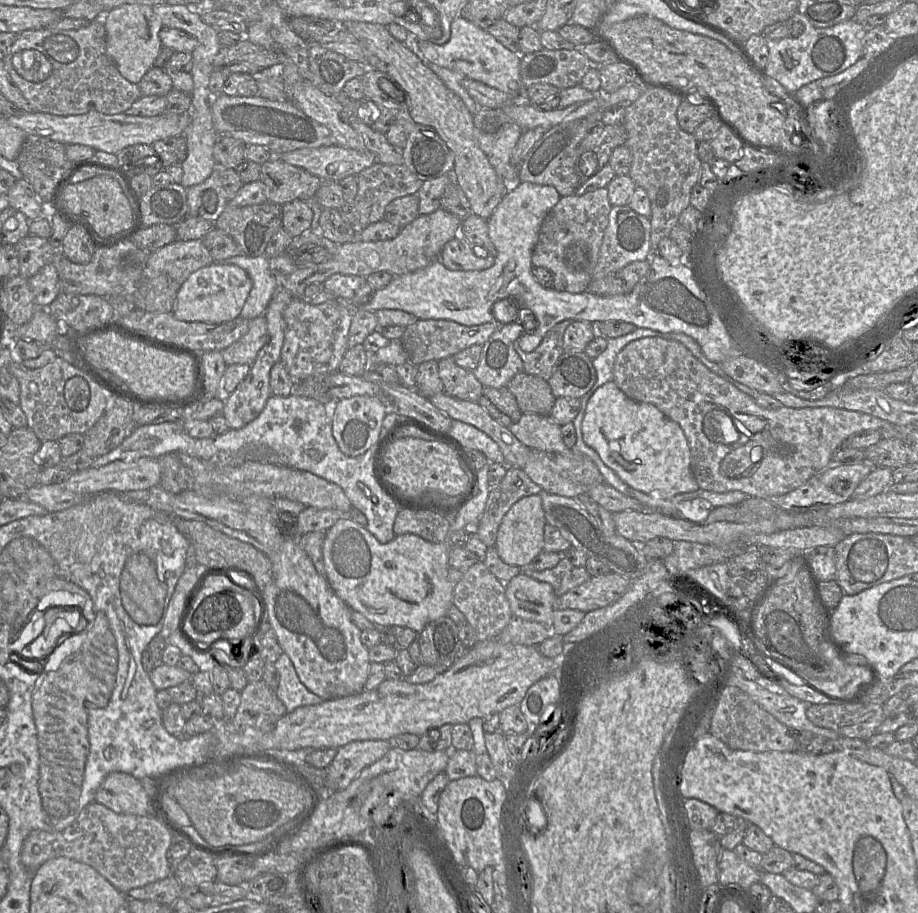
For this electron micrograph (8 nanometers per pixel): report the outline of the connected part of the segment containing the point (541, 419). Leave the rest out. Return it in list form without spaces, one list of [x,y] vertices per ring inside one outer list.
[[[522,413],[520,420],[509,429],[532,450],[570,455],[571,449],[563,441],[561,427],[551,415]]]

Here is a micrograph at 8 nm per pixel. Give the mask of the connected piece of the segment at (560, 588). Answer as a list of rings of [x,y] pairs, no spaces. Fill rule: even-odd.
[[[565,556],[551,569],[543,571],[521,569],[521,573],[538,581],[549,583],[552,585],[557,597],[562,596],[591,578],[585,567],[574,566]]]

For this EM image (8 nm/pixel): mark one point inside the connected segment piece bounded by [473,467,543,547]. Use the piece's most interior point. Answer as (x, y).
(516, 484)

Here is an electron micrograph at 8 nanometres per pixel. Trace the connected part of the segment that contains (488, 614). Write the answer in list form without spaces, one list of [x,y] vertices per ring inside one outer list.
[[[478,561],[461,575],[454,586],[453,604],[477,631],[479,641],[494,638],[507,626],[513,616],[506,597],[506,584],[494,576],[484,562]]]

